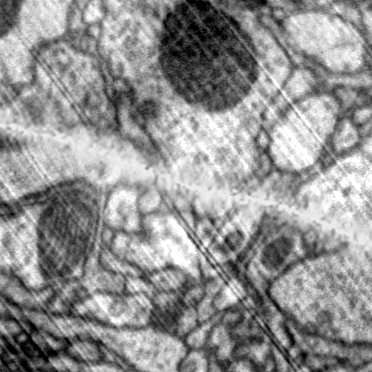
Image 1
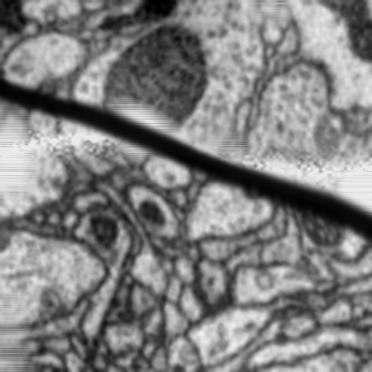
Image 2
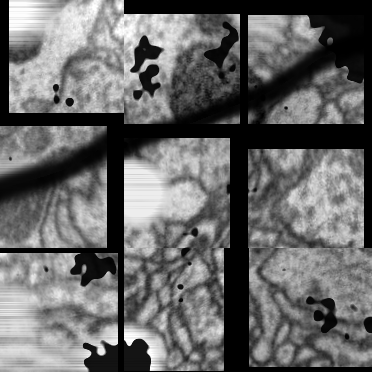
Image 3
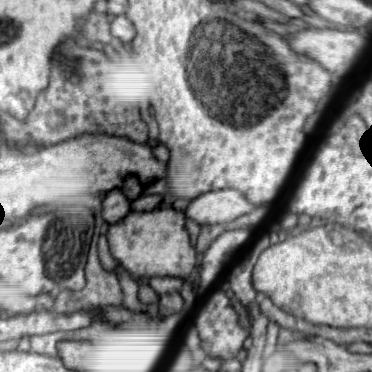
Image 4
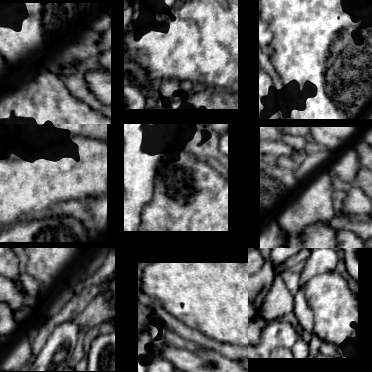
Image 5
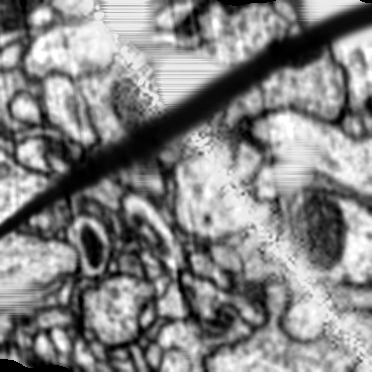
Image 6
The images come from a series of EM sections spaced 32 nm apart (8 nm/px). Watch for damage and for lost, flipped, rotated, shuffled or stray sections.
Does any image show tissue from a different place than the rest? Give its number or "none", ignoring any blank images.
none

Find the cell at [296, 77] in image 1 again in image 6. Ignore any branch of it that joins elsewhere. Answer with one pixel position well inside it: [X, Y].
[65, 110]

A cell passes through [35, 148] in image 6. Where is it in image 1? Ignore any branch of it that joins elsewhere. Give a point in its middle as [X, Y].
[347, 137]

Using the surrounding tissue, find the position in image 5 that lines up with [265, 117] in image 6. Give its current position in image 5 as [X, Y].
[100, 148]

